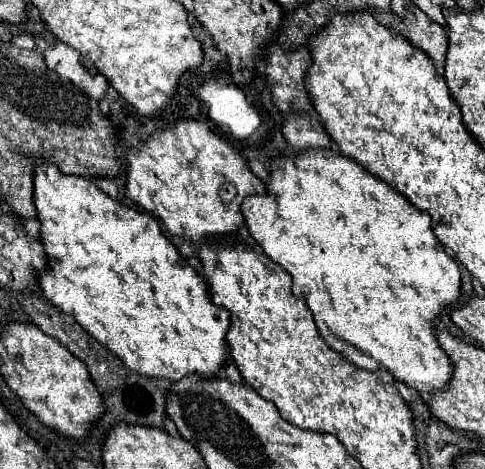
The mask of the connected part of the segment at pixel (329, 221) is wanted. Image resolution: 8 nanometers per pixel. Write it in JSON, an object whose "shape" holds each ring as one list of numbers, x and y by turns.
{"shape":[[309,150,303,154,295,154,295,156,285,158,285,164,283,164,283,160,275,160,271,166,271,180,265,186,267,186,267,196,247,196,241,204,241,212,245,216,247,230,257,240,257,244,265,250,265,254,271,256,285,272,291,274,293,294,307,300,307,304,313,312,315,324,317,324,323,340,327,342,327,346,333,348,335,352,339,352,345,360,349,360,357,368,387,370,395,380,411,386,417,392,433,394,433,392,447,390,449,382,453,378,453,364,451,364,451,358,443,352,443,348,435,336,435,322,439,320,439,314,443,312,445,306,455,304,461,298,461,272,459,272,459,264,451,256,445,254,441,242,435,238,435,234,431,230,431,216,425,214,425,210,419,210,413,204,409,204,409,200,405,196,401,196,393,186,389,186,381,178,369,174,363,166,359,166,351,158,347,158,339,152,331,152,331,150]]}

